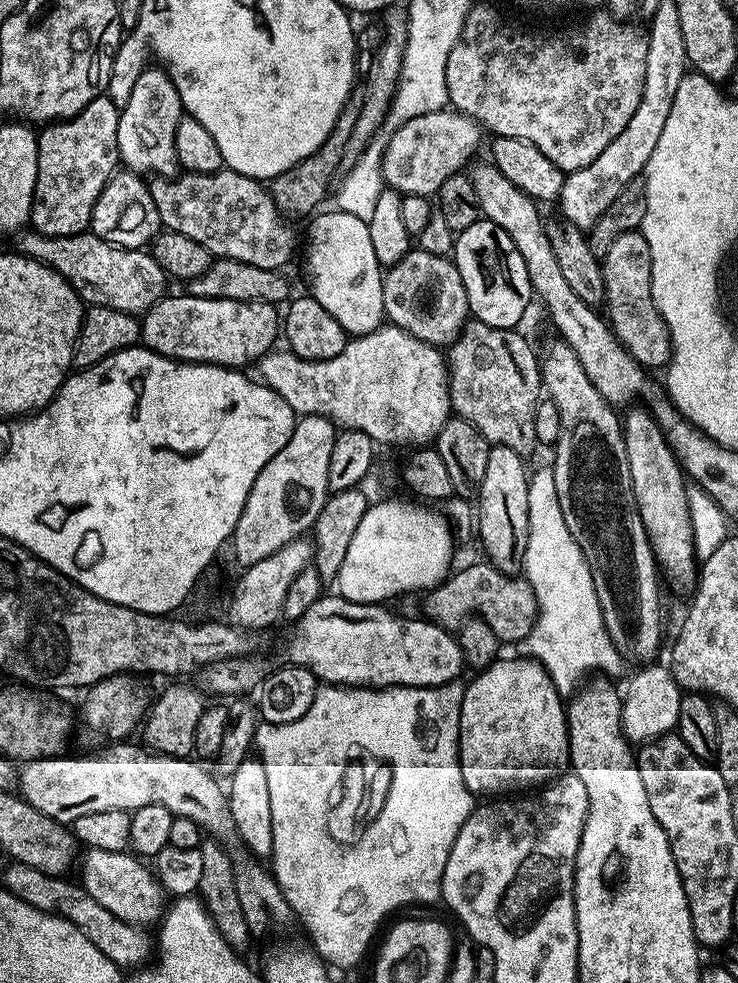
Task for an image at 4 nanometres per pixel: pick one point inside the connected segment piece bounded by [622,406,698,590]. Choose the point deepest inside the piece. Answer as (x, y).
(659, 483)

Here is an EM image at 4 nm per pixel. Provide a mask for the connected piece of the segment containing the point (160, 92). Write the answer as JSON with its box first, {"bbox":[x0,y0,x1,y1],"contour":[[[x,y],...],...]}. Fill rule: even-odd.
{"bbox":[118,67,182,178],"contour":[[[145,67],[130,90],[126,106],[120,109],[118,122],[118,150],[125,169],[137,174],[156,172],[157,177],[172,178],[177,175],[174,130],[182,115],[180,95],[163,67]]]}

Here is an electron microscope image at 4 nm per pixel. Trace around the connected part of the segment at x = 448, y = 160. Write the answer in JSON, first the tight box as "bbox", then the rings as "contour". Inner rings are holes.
{"bbox":[382,108,483,197],"contour":[[[450,108],[416,116],[393,133],[387,144],[382,160],[385,183],[401,195],[431,197],[439,193],[450,174],[461,171],[474,158],[482,135],[483,129],[475,120]]]}

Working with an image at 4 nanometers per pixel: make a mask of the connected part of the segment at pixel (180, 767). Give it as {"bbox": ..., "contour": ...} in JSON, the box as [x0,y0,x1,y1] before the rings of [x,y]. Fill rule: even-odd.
{"bbox":[18,742,237,846],"contour":[[[132,742],[113,743],[113,748],[101,756],[61,754],[27,761],[20,776],[18,772],[19,795],[47,818],[65,826],[82,818],[82,814],[95,814],[97,810],[133,813],[142,806],[157,804],[166,806],[173,816],[190,818],[211,839],[225,846],[237,843],[225,785],[220,785],[221,781],[211,771],[208,773],[199,759],[149,754],[128,743]]]}

